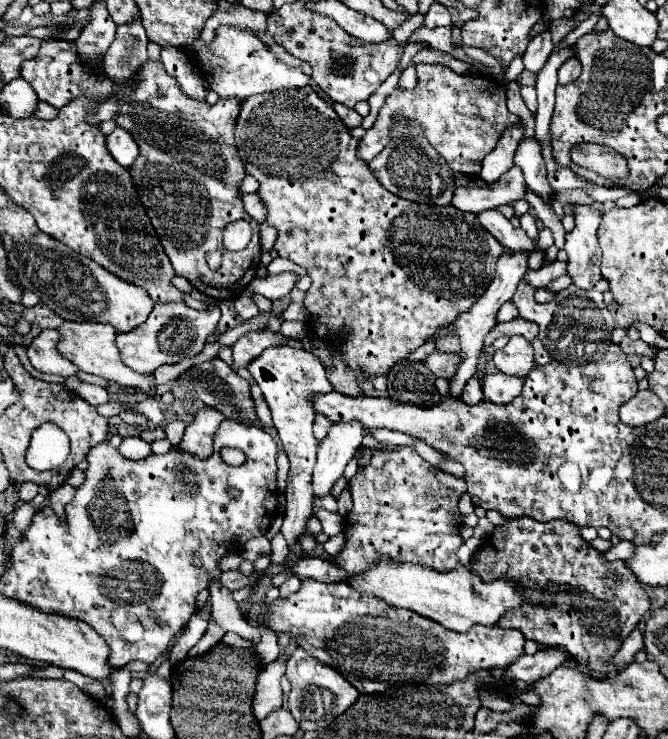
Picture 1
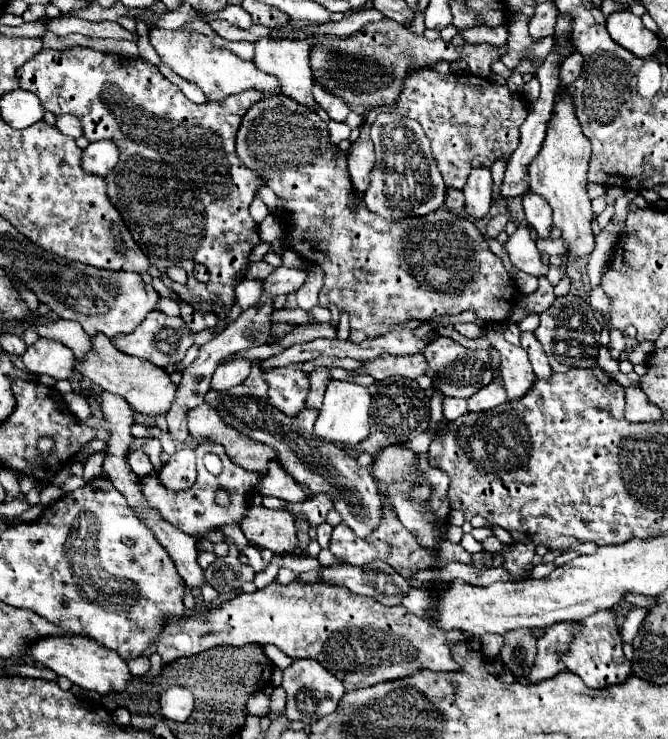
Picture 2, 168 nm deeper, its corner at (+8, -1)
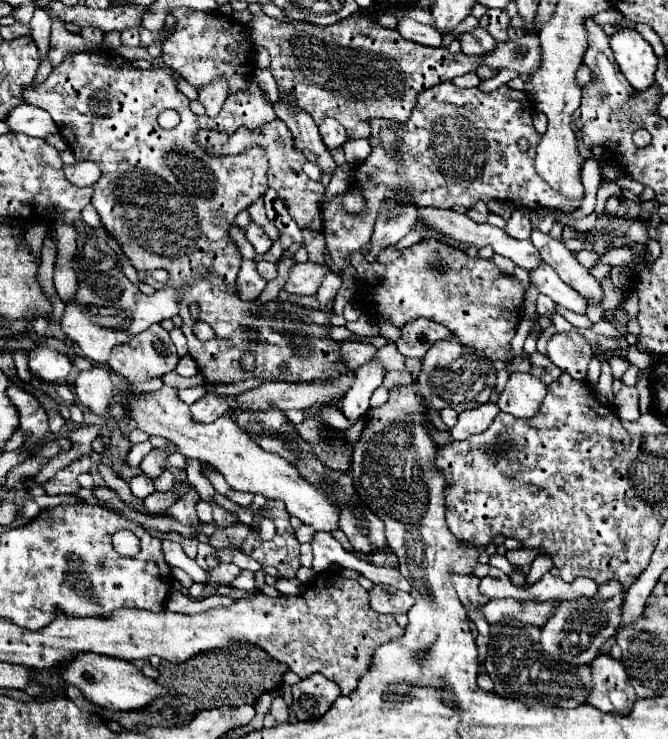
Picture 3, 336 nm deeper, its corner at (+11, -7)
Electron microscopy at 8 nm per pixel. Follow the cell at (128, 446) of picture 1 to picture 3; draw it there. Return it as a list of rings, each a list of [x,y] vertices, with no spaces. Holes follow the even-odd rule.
[[[136,474],[136,476],[132,476],[132,478],[128,480],[128,484],[130,484],[132,494],[138,496],[138,498],[146,498],[146,496],[154,490],[152,478],[148,478],[146,474]]]

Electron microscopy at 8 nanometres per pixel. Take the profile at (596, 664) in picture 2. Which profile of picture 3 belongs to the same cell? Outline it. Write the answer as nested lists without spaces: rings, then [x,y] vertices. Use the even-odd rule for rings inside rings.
[[[602,652],[592,660],[590,670],[592,688],[588,690],[588,704],[596,706],[602,712],[628,714],[636,700],[636,692],[632,684],[628,684],[622,662]]]

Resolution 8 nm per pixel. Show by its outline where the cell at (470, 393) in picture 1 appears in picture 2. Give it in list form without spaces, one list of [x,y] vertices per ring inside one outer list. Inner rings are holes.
[[[443,398],[443,414],[449,422],[467,414],[467,402],[461,398]]]

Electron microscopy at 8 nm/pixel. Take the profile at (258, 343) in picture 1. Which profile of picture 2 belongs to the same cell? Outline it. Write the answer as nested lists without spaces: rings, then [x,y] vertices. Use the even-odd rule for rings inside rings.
[[[235,358],[235,360],[229,360],[227,364],[217,366],[211,380],[211,390],[215,392],[231,390],[233,386],[241,384],[249,376],[249,370],[251,370],[251,362],[243,358]]]

